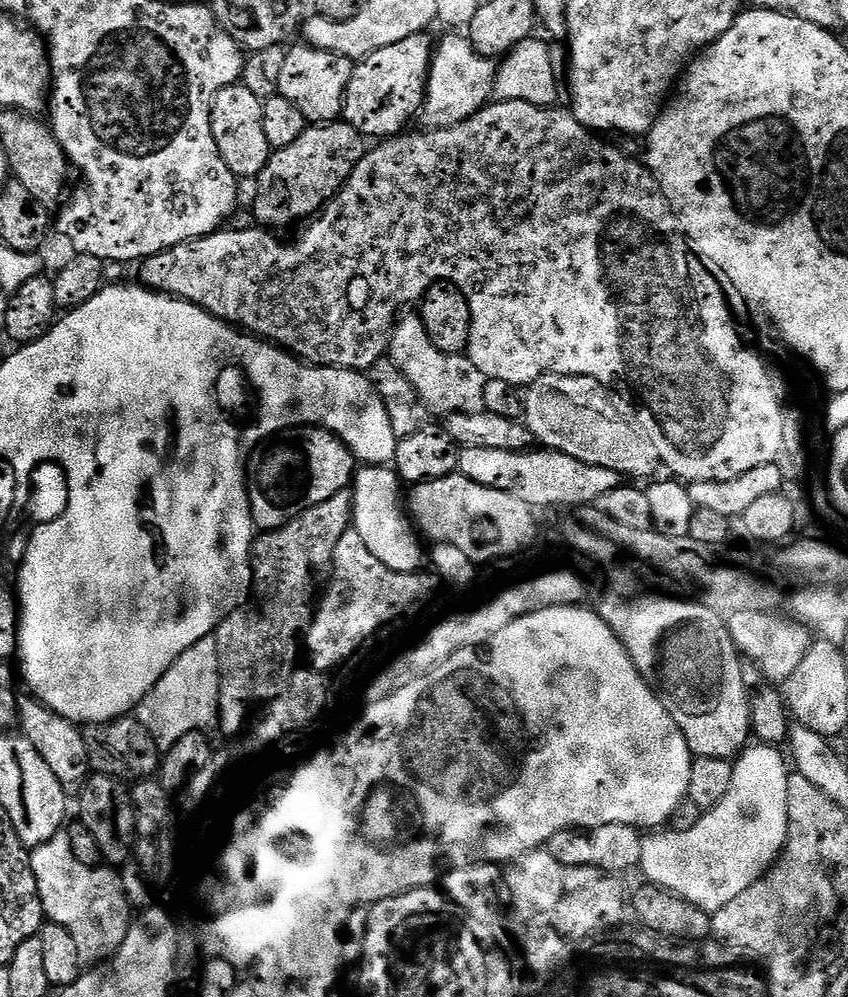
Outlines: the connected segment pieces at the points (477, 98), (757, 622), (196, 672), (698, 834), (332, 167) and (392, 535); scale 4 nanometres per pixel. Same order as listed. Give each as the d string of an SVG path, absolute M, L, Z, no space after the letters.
M467 35L460 36L444 36L440 40L440 45L435 45L434 51L431 53L431 63L428 69L426 79L426 105L428 104L428 112L432 116L452 116L453 121L464 119L477 112L479 108L484 107L489 99L488 86L491 84L494 75L497 73L497 65L491 64L487 55L481 54L474 45L472 45Z
M742 610L727 617L730 638L736 643L741 657L754 660L764 671L769 685L784 686L791 680L794 670L806 658L806 650L814 643L814 635L804 624L796 620L787 620L784 616L775 616L772 610Z
M209 638L190 646L165 670L163 678L140 701L138 719L153 738L167 746L191 732L208 730L217 723L219 710L220 659L215 639Z
M767 743L751 745L733 763L734 779L726 797L715 807L705 811L694 827L690 830L671 829L668 832L647 835L640 859L640 870L641 873L646 873L645 879L659 884L663 889L708 913L714 913L764 875L775 863L788 839L790 764L787 759L782 760L780 750L777 745Z
M343 118L309 123L301 127L300 133L289 144L279 145L260 165L260 169L239 185L239 203L252 211L257 225L268 228L275 227L274 224L292 224L299 216L307 217L313 209L321 207L320 198L333 191L340 155L343 152L359 153L360 143L360 132Z
M364 466L357 471L352 493L352 521L354 531L366 542L366 550L378 558L390 570L416 574L426 564L426 552L420 545L421 537L406 511L405 501L400 500L402 481L395 471L388 466Z

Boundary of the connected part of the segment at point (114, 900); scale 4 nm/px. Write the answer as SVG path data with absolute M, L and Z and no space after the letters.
M53 838L44 844L37 844L31 852L27 871L34 885L39 911L51 923L68 931L76 955L85 965L96 966L107 961L126 938L134 916L120 885L119 875L108 866L82 866L74 854L70 854L68 841L64 838Z

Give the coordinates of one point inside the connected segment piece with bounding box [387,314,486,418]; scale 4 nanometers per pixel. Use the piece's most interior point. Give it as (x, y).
(451, 385)

